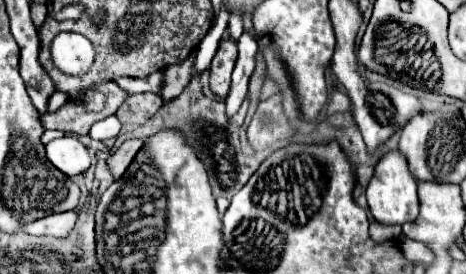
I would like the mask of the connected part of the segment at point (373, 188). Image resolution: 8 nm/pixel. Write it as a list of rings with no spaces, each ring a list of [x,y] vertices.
[[[393,149],[389,153],[385,153],[379,163],[375,165],[375,173],[369,181],[367,187],[367,203],[369,209],[373,213],[373,217],[379,223],[385,225],[403,225],[407,221],[415,221],[419,215],[419,199],[417,199],[417,181],[411,175],[409,167],[407,167],[407,159],[399,149]]]

